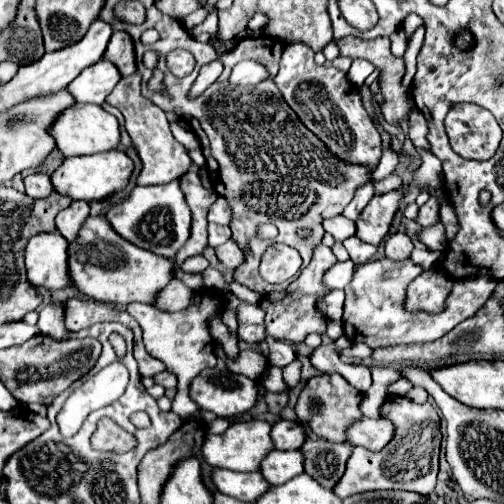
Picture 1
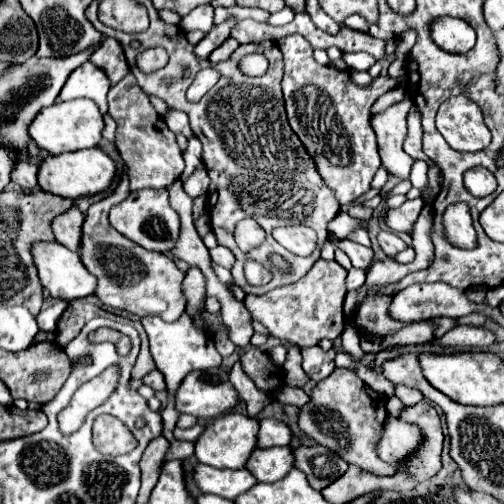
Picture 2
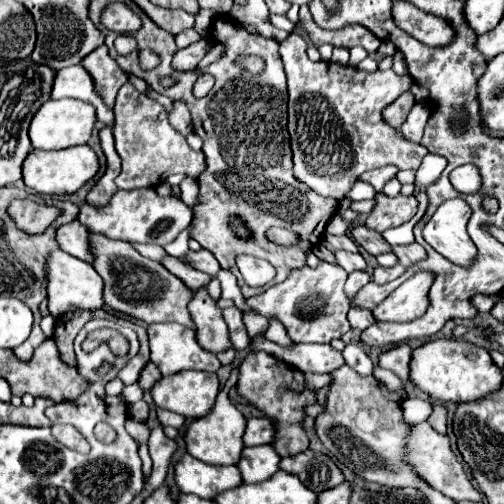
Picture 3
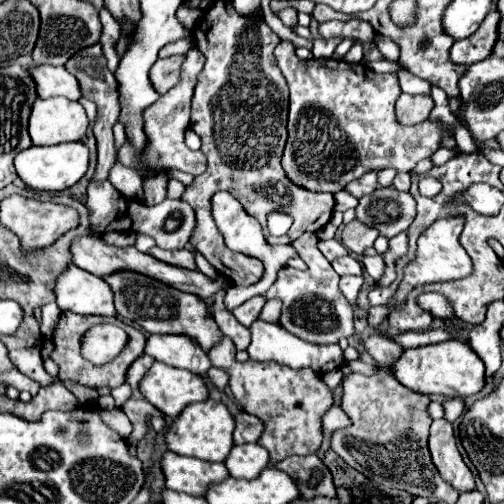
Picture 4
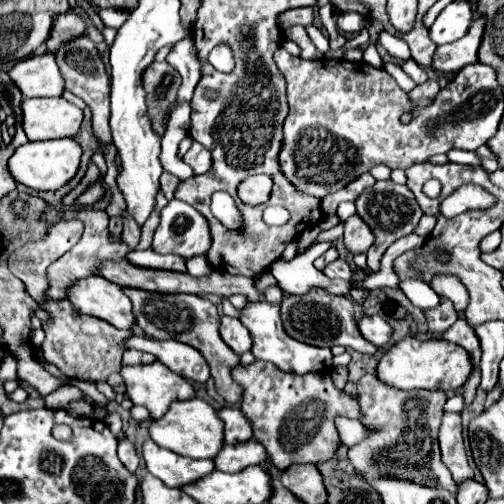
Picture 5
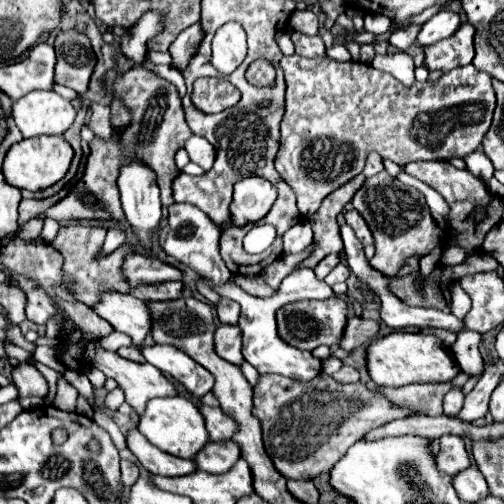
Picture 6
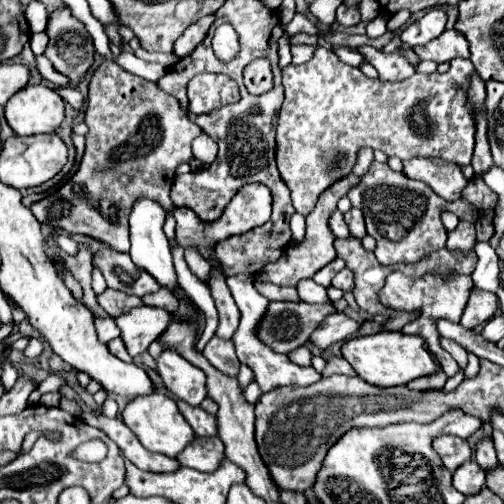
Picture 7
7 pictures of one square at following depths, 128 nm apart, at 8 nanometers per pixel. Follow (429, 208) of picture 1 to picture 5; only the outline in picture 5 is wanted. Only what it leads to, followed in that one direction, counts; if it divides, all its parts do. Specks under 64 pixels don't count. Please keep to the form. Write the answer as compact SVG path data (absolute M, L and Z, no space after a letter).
M392 180L376 182L372 188L364 190L364 192L360 194L360 198L356 200L356 208L358 208L360 218L362 218L366 224L370 224L370 230L372 230L374 236L376 236L376 242L372 244L372 248L368 248L366 254L368 254L368 266L370 266L374 272L378 272L378 268L380 268L380 258L382 258L382 254L386 252L386 248L388 248L394 240L412 234L412 230L416 228L418 220L422 218L422 210L420 210L420 206L416 204L416 198L414 198L414 194L408 190L408 186L400 186L400 184L392 182Z

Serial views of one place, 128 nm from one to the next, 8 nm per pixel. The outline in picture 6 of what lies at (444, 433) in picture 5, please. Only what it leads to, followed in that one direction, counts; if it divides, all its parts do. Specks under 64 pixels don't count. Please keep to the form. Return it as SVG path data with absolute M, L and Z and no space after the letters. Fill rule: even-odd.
M452 388L444 398L444 414L446 416L456 416L462 408L462 402L464 402L462 388ZM444 434L440 438L440 452L438 452L438 468L440 472L448 476L456 476L464 468L470 466L470 458L464 446L464 440L460 436Z

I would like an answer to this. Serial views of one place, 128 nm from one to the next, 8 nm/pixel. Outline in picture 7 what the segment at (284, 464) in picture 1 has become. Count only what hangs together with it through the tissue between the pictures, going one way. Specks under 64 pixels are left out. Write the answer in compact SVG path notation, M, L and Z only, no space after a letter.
M216 436L196 438L192 444L188 444L188 448L184 448L184 452L180 452L180 456L176 456L176 460L182 466L188 466L200 472L214 472L224 458L226 458L224 444Z

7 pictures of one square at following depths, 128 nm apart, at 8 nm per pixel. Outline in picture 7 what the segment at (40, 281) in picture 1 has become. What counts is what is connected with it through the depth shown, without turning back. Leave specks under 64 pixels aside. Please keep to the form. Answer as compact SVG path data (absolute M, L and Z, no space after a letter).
M140 306L116 316L114 322L122 330L122 340L128 348L128 354L134 358L142 354L164 332L164 328L168 328L170 318L162 308Z

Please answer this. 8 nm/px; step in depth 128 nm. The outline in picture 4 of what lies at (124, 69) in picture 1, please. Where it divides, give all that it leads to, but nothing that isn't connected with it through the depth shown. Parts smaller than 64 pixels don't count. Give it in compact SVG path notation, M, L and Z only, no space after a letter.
M100 44L84 48L76 56L72 56L72 60L68 60L68 64L66 64L66 70L70 74L74 74L76 80L80 82L82 96L86 96L88 100L98 104L98 118L96 118L96 124L94 124L94 136L96 136L96 142L98 142L98 168L96 168L96 174L94 174L92 180L106 180L110 168L116 162L116 148L114 148L114 136L112 136L112 126L120 116L120 100L118 100L116 78L106 66L106 58L102 54Z

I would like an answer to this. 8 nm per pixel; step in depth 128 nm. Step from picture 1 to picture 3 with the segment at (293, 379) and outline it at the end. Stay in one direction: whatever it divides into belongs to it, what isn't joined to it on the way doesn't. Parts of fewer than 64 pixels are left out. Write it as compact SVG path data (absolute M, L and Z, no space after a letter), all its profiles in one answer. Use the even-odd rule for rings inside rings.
M270 320L270 326L268 326L268 332L264 334L266 340L272 340L272 342L278 342L280 346L288 346L288 344L294 344L286 332L286 328L280 324L280 322L272 322ZM304 374L304 382L306 382L306 388L326 388L330 384L330 376L328 374Z

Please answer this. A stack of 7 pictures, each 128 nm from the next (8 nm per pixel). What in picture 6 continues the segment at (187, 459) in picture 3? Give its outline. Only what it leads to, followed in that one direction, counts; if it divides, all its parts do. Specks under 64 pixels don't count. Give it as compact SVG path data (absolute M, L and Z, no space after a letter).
M138 430L128 434L128 448L148 472L158 476L186 476L196 470L194 460L184 460L162 452L160 448L150 444Z

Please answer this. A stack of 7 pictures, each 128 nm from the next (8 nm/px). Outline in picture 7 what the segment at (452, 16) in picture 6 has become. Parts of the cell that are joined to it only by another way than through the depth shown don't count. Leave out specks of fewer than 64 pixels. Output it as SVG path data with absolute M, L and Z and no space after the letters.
M432 8L428 14L414 20L412 24L408 24L406 30L400 34L400 38L402 38L402 42L406 42L410 46L426 44L446 30L446 20L448 20L448 16L444 10Z

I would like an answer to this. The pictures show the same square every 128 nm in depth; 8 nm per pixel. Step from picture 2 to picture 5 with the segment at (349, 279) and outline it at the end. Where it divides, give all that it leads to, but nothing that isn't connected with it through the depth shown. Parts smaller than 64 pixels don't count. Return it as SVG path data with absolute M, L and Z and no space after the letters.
M318 242L308 252L298 254L294 260L276 260L272 264L272 274L278 278L278 284L288 294L306 294L310 288L324 288L332 294L350 294L352 282L332 280L324 276L324 272L314 268L314 260L330 246L330 242Z

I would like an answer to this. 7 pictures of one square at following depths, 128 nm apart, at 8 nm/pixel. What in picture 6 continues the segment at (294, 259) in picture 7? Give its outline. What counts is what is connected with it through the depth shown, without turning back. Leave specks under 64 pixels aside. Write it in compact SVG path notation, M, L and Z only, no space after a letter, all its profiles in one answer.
M364 174L352 178L348 184L340 186L332 192L332 196L326 196L326 200L320 204L318 212L312 214L310 224L314 230L316 250L300 264L300 268L316 268L316 264L328 256L338 254L342 250L342 238L340 238L340 226L338 226L338 214L344 210L344 204L352 200L352 196L358 192L358 188L364 184Z

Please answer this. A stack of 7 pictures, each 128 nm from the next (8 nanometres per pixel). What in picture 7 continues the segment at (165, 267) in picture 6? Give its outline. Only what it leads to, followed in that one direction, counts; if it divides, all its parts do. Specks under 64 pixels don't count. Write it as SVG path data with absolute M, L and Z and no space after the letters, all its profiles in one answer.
M100 250L94 256L94 264L102 270L106 284L114 290L144 296L150 292L158 292L160 284L148 276L148 272L140 272L136 264L132 264L132 258L126 252L116 250Z

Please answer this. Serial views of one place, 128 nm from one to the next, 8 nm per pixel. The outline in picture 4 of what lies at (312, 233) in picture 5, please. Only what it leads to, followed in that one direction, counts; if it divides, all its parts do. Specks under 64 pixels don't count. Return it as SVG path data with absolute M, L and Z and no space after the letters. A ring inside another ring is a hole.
M302 234L298 240L292 242L292 246L298 250L300 258L308 264L308 270L294 270L294 268L282 268L278 272L278 280L262 294L266 300L278 298L282 302L282 316L280 326L286 328L290 334L312 342L312 344L332 344L340 338L348 338L354 332L354 314L352 306L344 298L344 294L338 288L340 276L334 272L332 264L324 258L322 252L318 252L316 246L318 238L316 234ZM316 302L322 302L316 306ZM324 304L328 308L324 308ZM310 306L316 306L314 312L308 312ZM372 336L372 338L362 340L362 344L370 352L370 356L388 372L390 372L392 364L404 352L404 348L398 342L394 342L392 338L386 338L386 336Z

